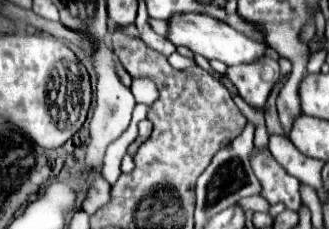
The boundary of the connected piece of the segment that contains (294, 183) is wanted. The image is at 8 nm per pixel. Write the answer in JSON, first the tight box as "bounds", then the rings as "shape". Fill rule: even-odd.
{"bounds":[250,148,302,212],"shape":[[[254,148],[252,156],[250,156],[250,164],[252,164],[256,178],[262,184],[260,196],[270,206],[282,202],[292,212],[300,210],[300,206],[302,206],[300,182],[294,176],[290,176],[288,172],[284,172],[284,168],[280,164],[276,164],[276,160],[268,152],[268,148]]]}

